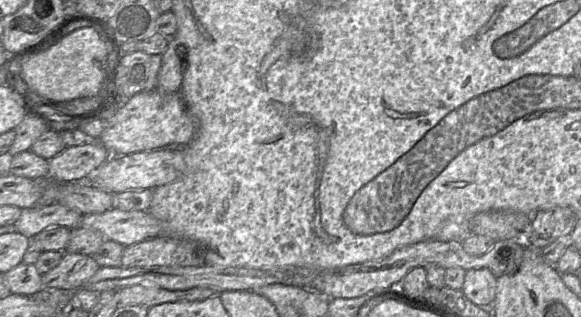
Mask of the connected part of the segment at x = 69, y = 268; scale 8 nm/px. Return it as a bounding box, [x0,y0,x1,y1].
[42,252,100,289]

